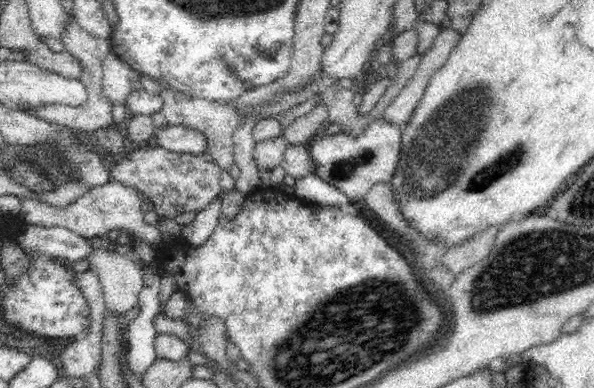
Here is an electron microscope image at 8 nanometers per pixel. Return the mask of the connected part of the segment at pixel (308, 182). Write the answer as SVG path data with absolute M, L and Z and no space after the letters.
M313 172L307 177L296 179L292 186L293 197L302 203L322 208L328 205L346 204L349 199L335 187L327 185L323 179Z

